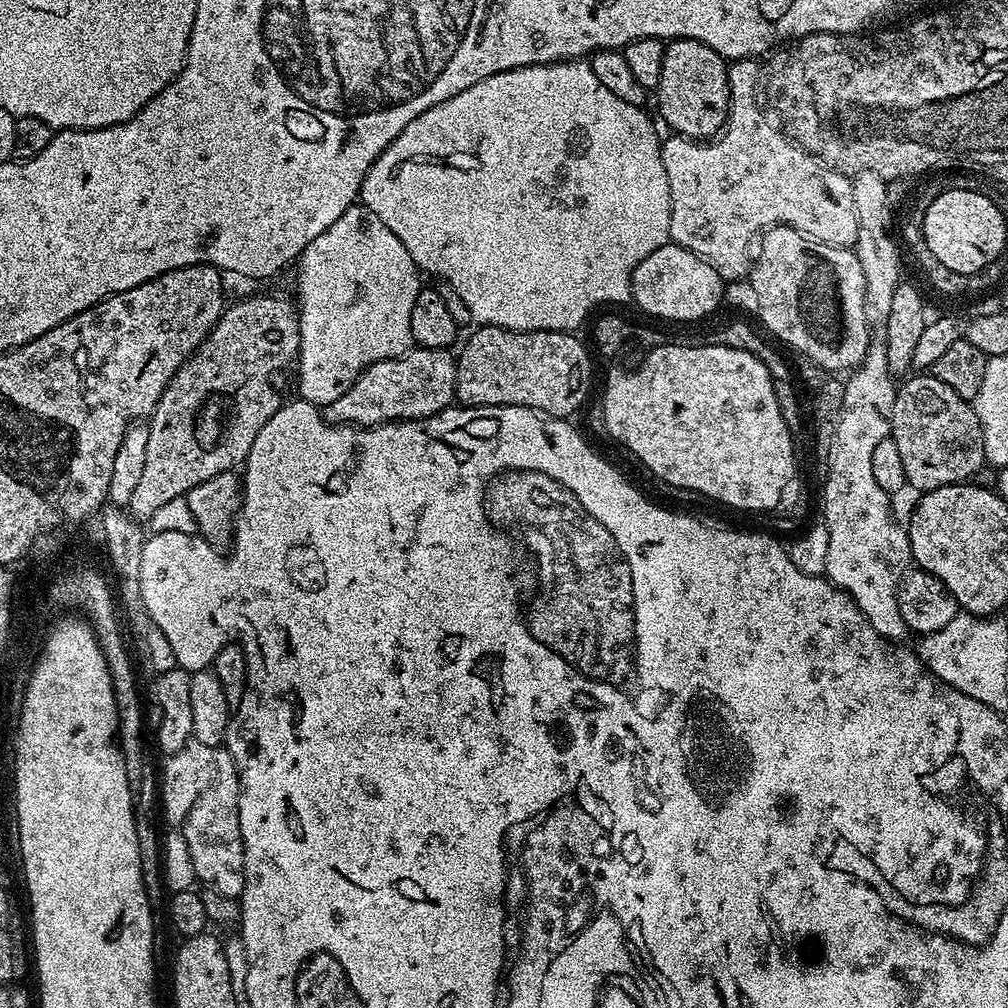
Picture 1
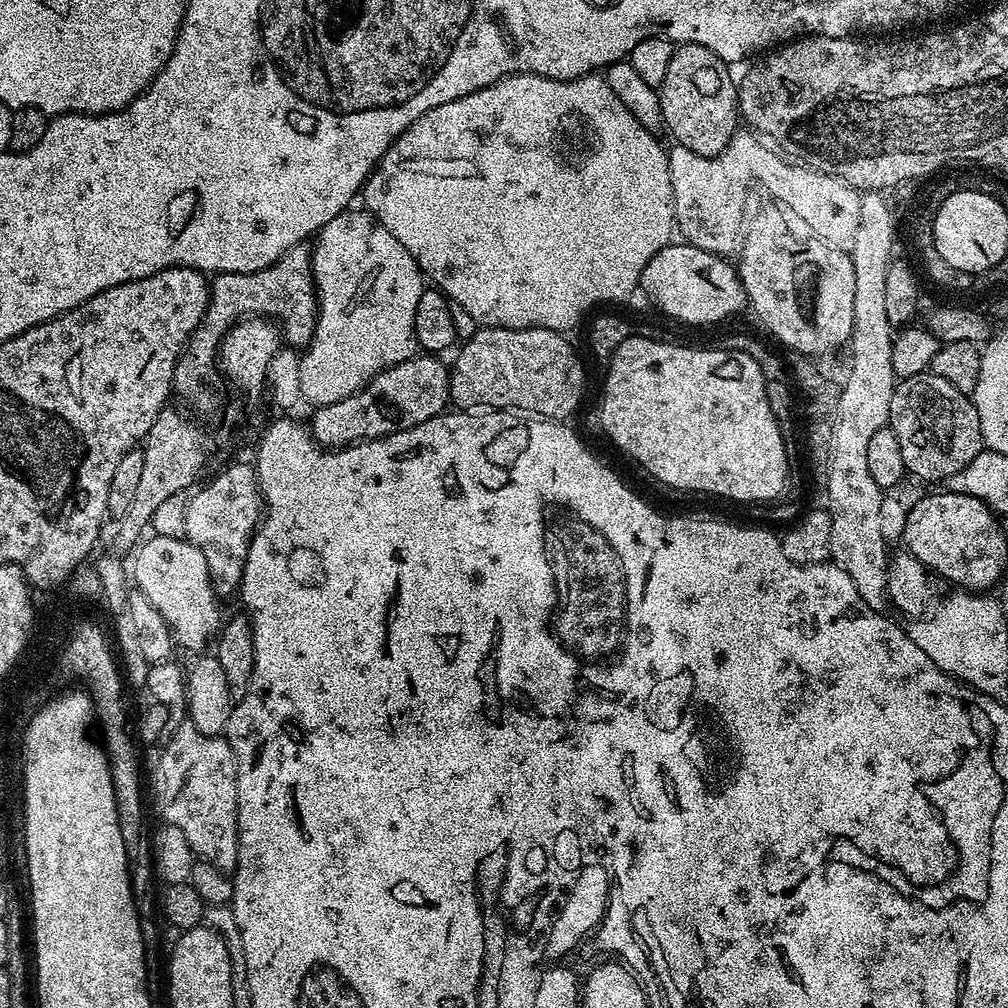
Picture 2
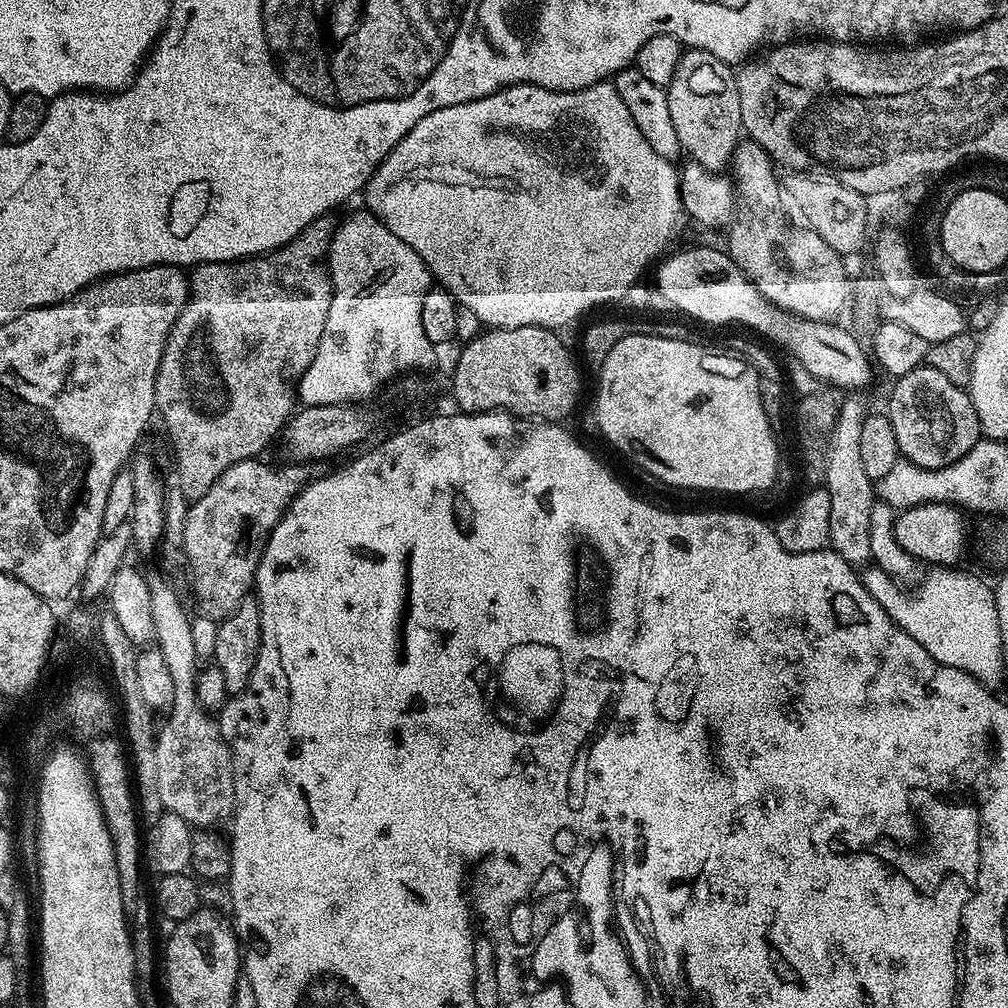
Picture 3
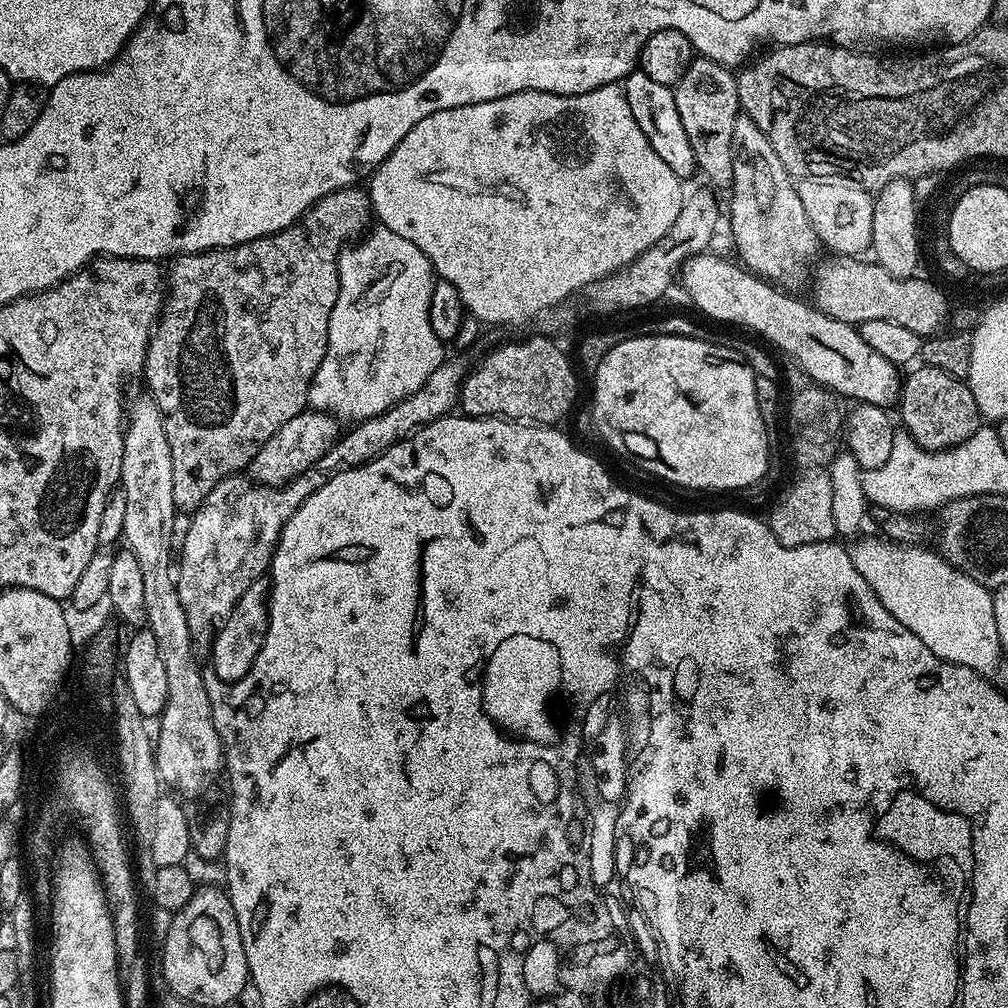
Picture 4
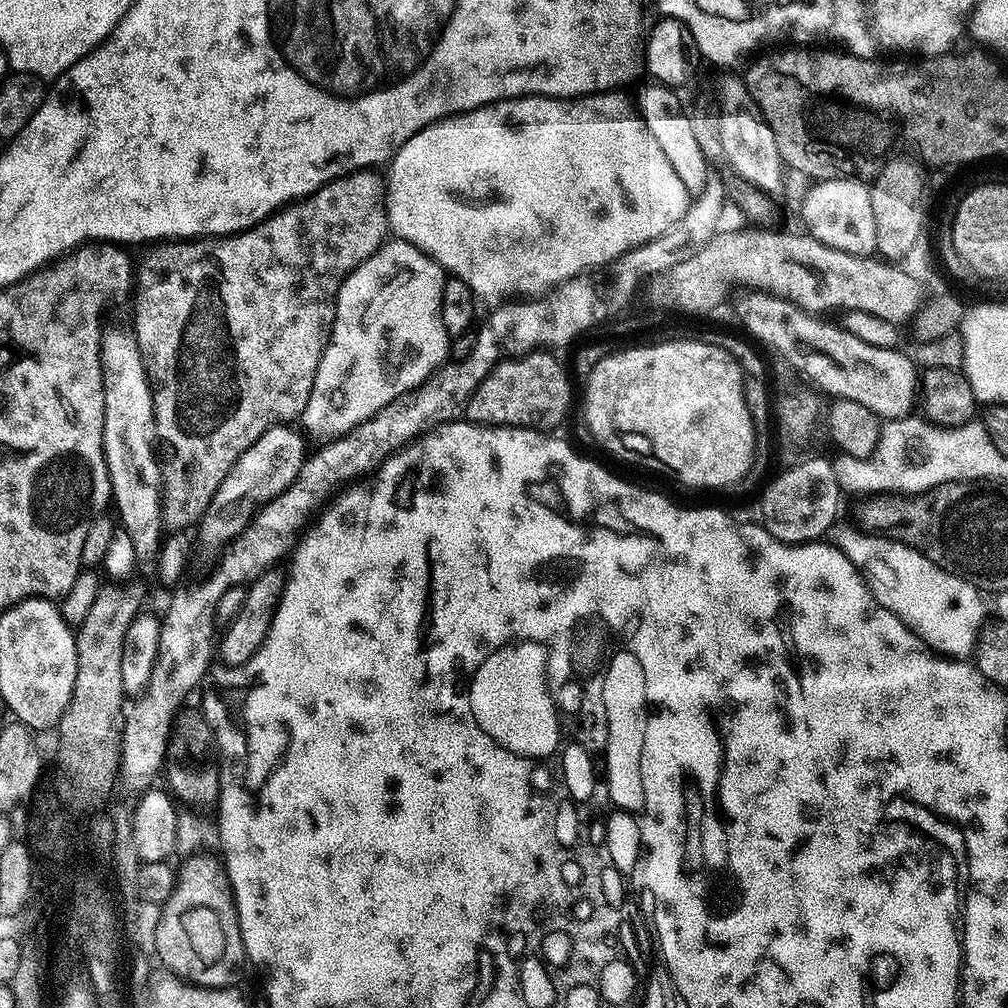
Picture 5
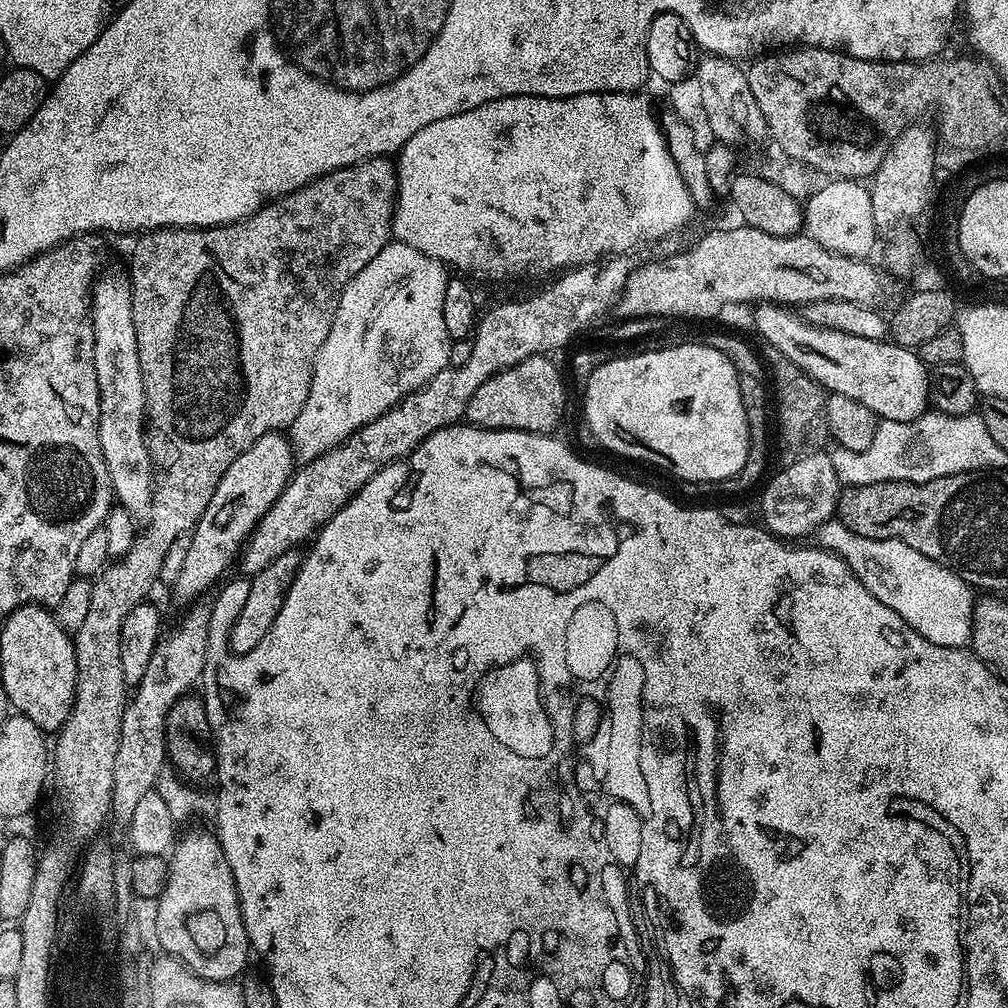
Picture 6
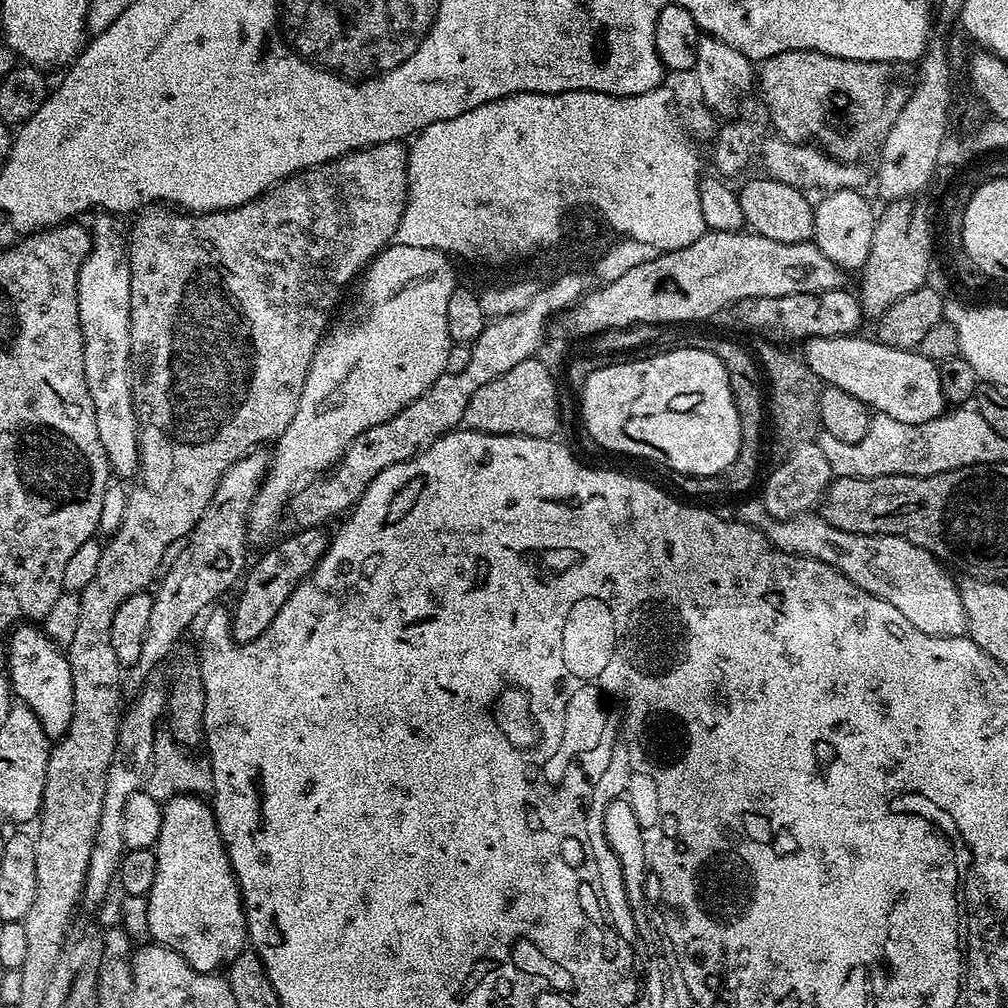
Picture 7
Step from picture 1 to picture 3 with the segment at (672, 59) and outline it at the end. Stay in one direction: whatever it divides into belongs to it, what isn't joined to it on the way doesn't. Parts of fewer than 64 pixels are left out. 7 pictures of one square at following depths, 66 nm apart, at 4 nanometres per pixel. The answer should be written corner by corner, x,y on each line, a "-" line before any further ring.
688,48
681,51
680,61
674,70
674,76
666,86
670,119
674,122
674,131
678,133
678,142
683,155
689,161
702,166
710,173
720,174
731,165
732,155
742,136
742,106
738,102
738,86
735,71
724,64
714,54
704,52
701,48

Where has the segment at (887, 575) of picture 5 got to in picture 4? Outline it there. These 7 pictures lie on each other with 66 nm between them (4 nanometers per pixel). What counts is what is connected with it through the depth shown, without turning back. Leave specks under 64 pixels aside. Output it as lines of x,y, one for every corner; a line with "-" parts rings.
860,538
855,541
856,545
851,545
850,551
854,570
866,578
870,590
902,622
910,634
917,636
938,658
942,658
951,664
966,666
970,670
981,674
995,673
1002,663
1002,649
998,638
998,622
994,622
994,602
993,593
985,585
978,583
974,578
950,565
935,551
927,552
924,546
909,546
906,544
893,544
887,538
880,540
864,540

